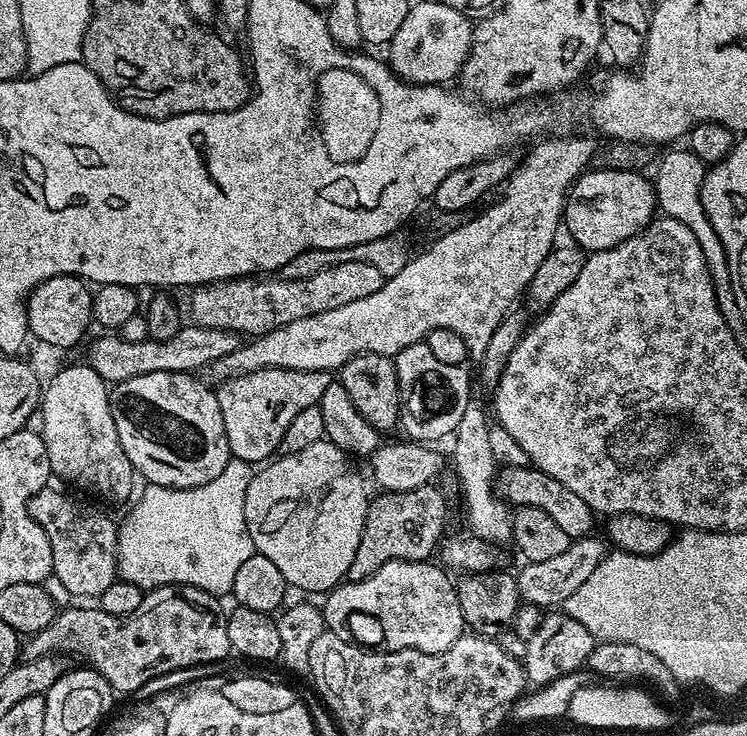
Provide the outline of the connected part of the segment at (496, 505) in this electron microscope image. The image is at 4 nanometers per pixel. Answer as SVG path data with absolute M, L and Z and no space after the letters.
M469 400L466 414L462 414L458 421L454 439L451 441L453 444L450 464L456 467L456 476L460 479L460 496L464 499L464 516L472 527L471 535L477 540L504 546L512 538L512 512L509 505L496 495L494 481L498 465L494 454L490 454L490 416L488 420L478 400Z

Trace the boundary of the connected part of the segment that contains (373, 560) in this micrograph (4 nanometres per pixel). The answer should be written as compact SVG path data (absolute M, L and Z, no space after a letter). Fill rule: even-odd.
M435 483L418 486L405 492L381 491L368 502L368 517L362 526L362 538L358 542L358 554L348 571L348 580L370 578L374 570L382 570L386 562L395 560L423 560L437 551L445 535L444 518L448 512L444 496Z

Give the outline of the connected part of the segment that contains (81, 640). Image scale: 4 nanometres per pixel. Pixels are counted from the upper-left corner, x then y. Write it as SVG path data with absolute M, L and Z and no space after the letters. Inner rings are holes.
M167 584L145 591L142 606L134 610L134 614L119 616L106 614L99 606L92 608L68 608L57 611L54 622L46 626L46 630L31 633L23 641L22 656L24 660L33 660L43 656L67 654L69 657L81 656L83 663L93 668L112 688L113 693L128 692L135 694L142 685L150 682L150 678L158 678L162 674L172 672L176 668L194 668L197 664L219 665L219 660L233 655L230 646L230 634L226 634L228 618L217 597L211 596L198 586L185 584Z

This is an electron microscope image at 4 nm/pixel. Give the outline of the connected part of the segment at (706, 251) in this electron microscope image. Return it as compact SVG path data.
M676 147L668 150L673 152L666 153L656 168L656 176L654 175L656 206L663 215L682 222L682 226L687 226L693 232L698 246L702 246L702 258L706 258L710 278L716 282L720 280L720 272L721 276L727 273L728 259L718 234L714 234L714 226L710 226L710 218L706 218L706 210L702 210L702 182L706 166L693 152L689 152L687 147Z

